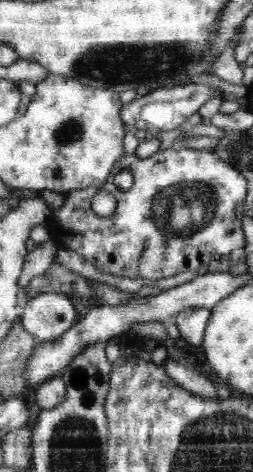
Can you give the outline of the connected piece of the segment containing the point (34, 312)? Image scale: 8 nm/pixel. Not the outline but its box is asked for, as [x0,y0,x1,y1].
[21,292,78,343]

